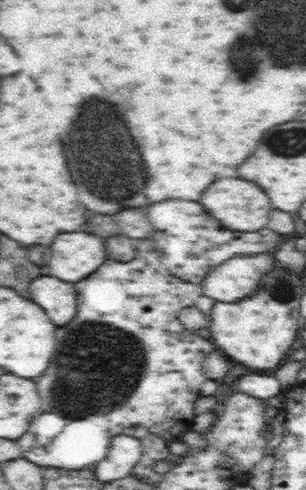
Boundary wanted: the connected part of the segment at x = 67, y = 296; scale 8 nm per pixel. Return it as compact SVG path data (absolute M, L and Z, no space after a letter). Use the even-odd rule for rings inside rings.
M40 275L30 283L29 296L57 328L67 327L75 319L78 296L74 285Z

